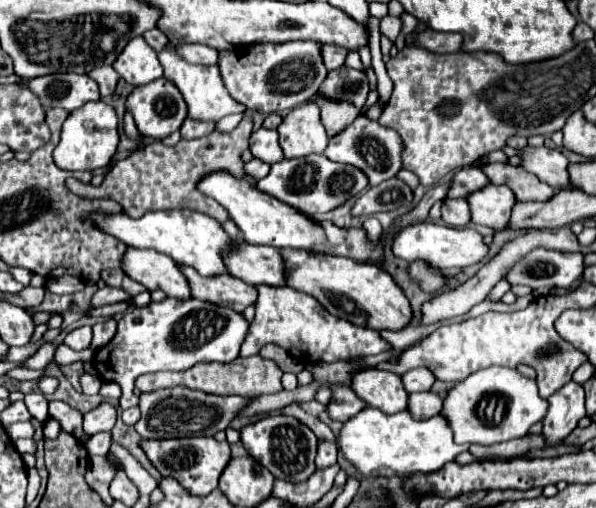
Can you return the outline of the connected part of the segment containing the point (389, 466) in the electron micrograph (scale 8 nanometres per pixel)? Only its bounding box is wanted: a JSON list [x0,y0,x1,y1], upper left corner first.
[337,406,469,478]

